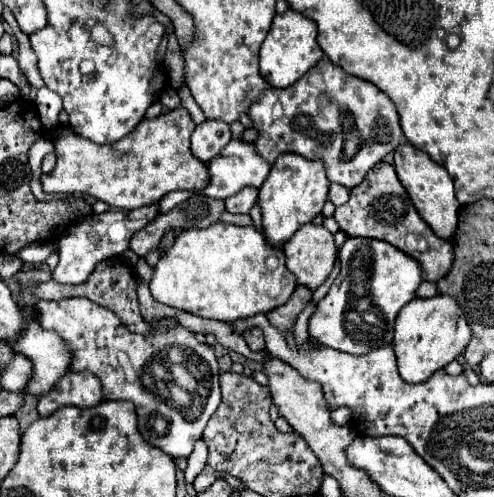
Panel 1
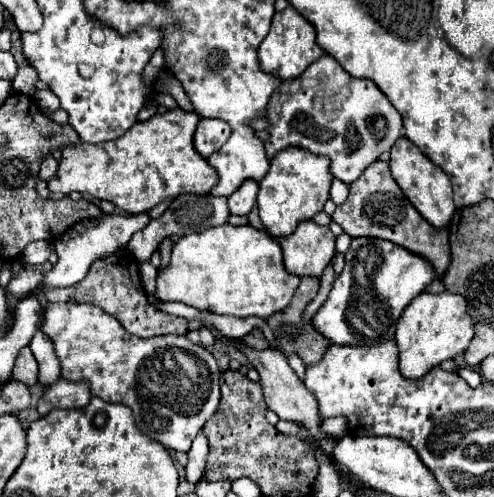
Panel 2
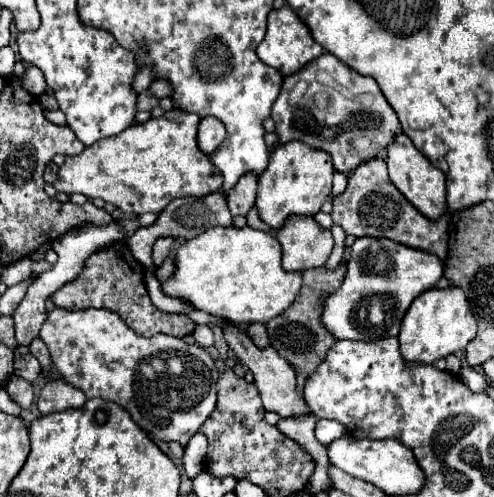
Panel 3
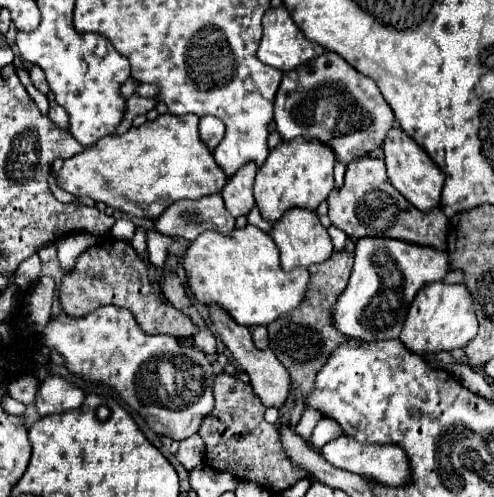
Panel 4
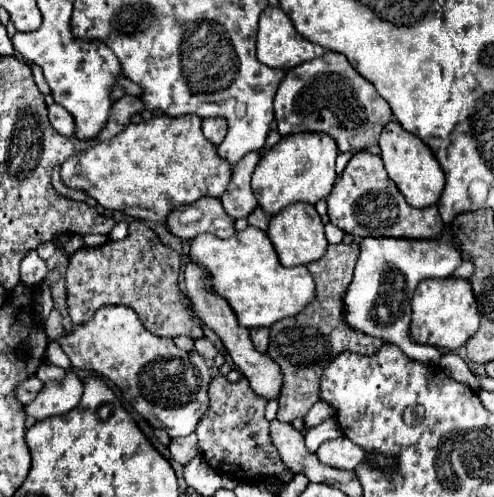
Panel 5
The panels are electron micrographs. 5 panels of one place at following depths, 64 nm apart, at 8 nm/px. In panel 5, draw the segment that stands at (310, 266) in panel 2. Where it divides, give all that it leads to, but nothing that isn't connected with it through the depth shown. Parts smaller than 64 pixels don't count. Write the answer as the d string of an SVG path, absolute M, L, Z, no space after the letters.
M302 202L290 204L288 208L278 212L276 216L272 216L268 236L276 248L280 264L286 268L300 266L300 264L306 266L314 260L320 260L328 248L328 240L324 236L324 224L322 224L322 220L312 204L302 204Z

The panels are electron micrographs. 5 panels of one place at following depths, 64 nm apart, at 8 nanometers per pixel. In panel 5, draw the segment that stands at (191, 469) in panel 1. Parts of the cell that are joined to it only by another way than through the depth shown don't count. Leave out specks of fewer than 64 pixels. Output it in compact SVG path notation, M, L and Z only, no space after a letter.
M190 434L190 436L180 438L180 440L172 440L172 444L170 444L170 454L172 454L172 458L174 458L176 462L180 462L182 466L186 466L188 460L192 460L194 456L200 454L196 434Z

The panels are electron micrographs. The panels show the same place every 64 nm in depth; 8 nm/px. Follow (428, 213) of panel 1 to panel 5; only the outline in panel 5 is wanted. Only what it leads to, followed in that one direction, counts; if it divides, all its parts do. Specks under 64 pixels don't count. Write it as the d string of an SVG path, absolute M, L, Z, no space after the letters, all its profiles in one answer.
M392 120L388 124L388 128L384 128L378 144L382 150L382 160L384 160L386 172L392 178L392 182L398 186L398 190L404 194L408 204L412 204L414 208L434 206L444 188L444 172L442 172L438 160L434 158L434 154L428 150L428 146L422 144L420 138L406 132L396 120Z

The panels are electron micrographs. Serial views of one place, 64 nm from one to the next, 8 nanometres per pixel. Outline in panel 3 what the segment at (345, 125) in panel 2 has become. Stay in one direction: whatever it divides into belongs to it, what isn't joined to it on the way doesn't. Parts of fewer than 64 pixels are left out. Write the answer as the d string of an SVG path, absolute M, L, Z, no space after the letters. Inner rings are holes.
M324 52L306 64L296 76L286 76L282 90L272 106L278 144L300 140L310 148L324 150L334 160L334 170L350 176L362 162L376 158L392 138L400 132L400 120L374 78L366 78L346 68L336 56ZM300 82L308 82L308 90L300 104L288 102L288 92ZM380 122L380 124L376 124Z

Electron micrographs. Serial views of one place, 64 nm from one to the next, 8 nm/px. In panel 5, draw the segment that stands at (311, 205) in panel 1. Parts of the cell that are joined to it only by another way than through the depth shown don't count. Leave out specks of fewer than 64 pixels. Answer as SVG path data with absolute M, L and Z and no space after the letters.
M304 132L300 136L286 136L274 148L270 148L258 162L256 172L252 176L252 190L266 212L266 216L278 214L282 208L294 202L316 204L326 198L336 182L334 162L336 162L336 144L332 144L330 136L320 136L312 132Z

